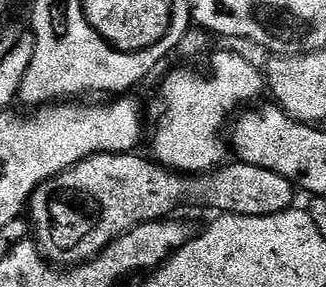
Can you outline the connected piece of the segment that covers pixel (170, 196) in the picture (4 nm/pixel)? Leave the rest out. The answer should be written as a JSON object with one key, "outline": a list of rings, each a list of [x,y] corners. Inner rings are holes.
{"outline":[[[107,152],[91,156],[78,162],[70,170],[42,182],[42,186],[34,190],[26,212],[30,217],[34,239],[49,262],[57,266],[85,264],[88,260],[93,260],[102,250],[106,250],[110,242],[134,230],[134,226],[171,217],[179,213],[176,212],[179,208],[213,208],[213,213],[216,214],[262,218],[289,211],[293,207],[292,199],[298,196],[296,185],[282,178],[282,174],[274,174],[274,170],[266,170],[263,166],[225,162],[210,172],[185,174],[165,168],[147,155],[144,155],[145,157],[140,155],[130,152]]]}

